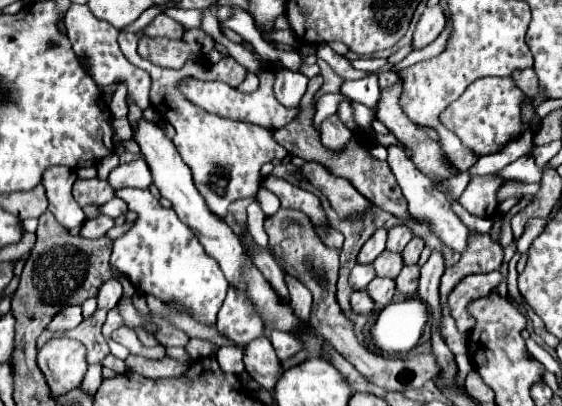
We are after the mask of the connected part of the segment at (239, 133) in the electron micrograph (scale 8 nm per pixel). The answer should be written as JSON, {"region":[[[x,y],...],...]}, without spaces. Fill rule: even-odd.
{"region":[[[123,31],[119,33],[119,47],[121,47],[123,55],[135,67],[145,69],[153,79],[153,87],[151,87],[153,107],[175,127],[177,133],[173,137],[173,143],[177,145],[177,151],[181,153],[187,167],[191,169],[195,187],[203,195],[209,209],[213,213],[217,213],[217,217],[225,219],[229,203],[233,203],[235,199],[241,199],[241,197],[251,197],[259,191],[261,165],[273,161],[275,157],[283,159],[287,155],[287,151],[281,145],[277,145],[277,141],[271,137],[269,129],[265,129],[265,127],[259,127],[253,123],[241,123],[241,121],[233,121],[233,119],[225,119],[225,117],[213,117],[207,111],[187,111],[187,101],[185,101],[183,93],[177,89],[185,77],[203,79],[203,81],[223,81],[231,87],[237,87],[243,83],[247,69],[241,67],[231,57],[215,63],[209,71],[205,71],[203,63],[195,63],[195,61],[189,61],[183,69],[163,69],[143,57],[139,57],[138,43],[139,35],[137,33],[123,33]]]}

